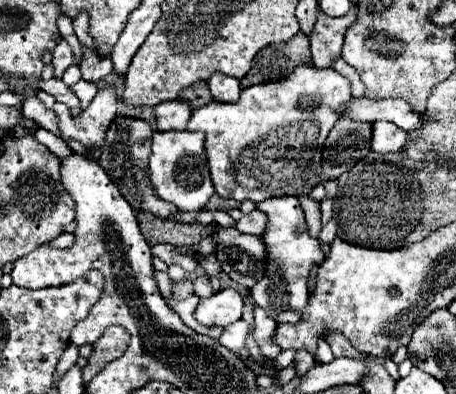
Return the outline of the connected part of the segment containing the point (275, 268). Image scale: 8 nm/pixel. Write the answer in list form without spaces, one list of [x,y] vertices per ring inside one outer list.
[[[280,196],[258,202],[258,210],[266,212],[268,226],[264,232],[264,242],[268,246],[268,268],[250,294],[256,306],[262,306],[266,314],[274,322],[282,324],[298,324],[302,320],[302,310],[308,302],[308,274],[312,264],[320,264],[324,260],[324,252],[320,250],[320,242],[306,234],[306,222],[300,208],[300,200],[296,196]]]

